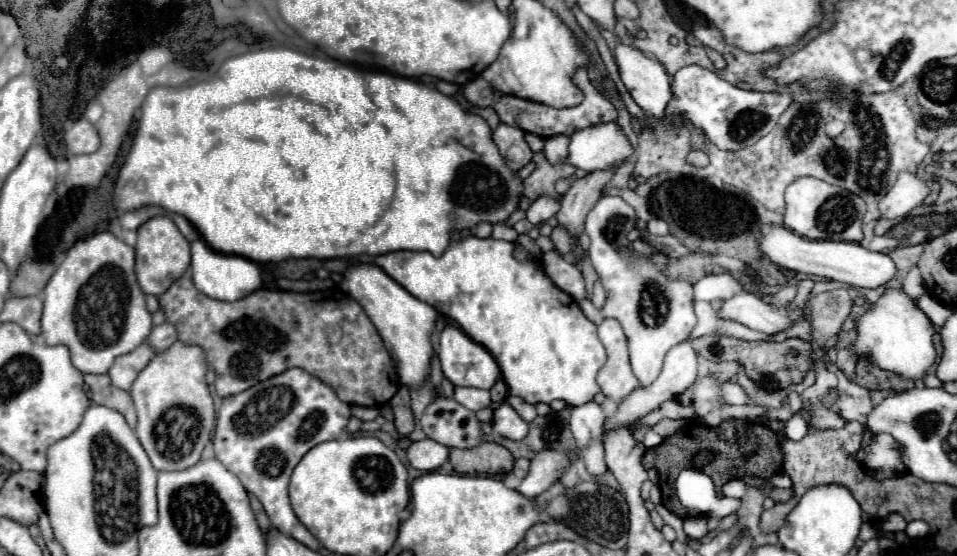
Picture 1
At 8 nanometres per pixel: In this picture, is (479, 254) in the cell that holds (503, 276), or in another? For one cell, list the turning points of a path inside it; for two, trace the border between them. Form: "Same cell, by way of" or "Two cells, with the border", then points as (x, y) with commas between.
Same cell, by way of (489, 266)

